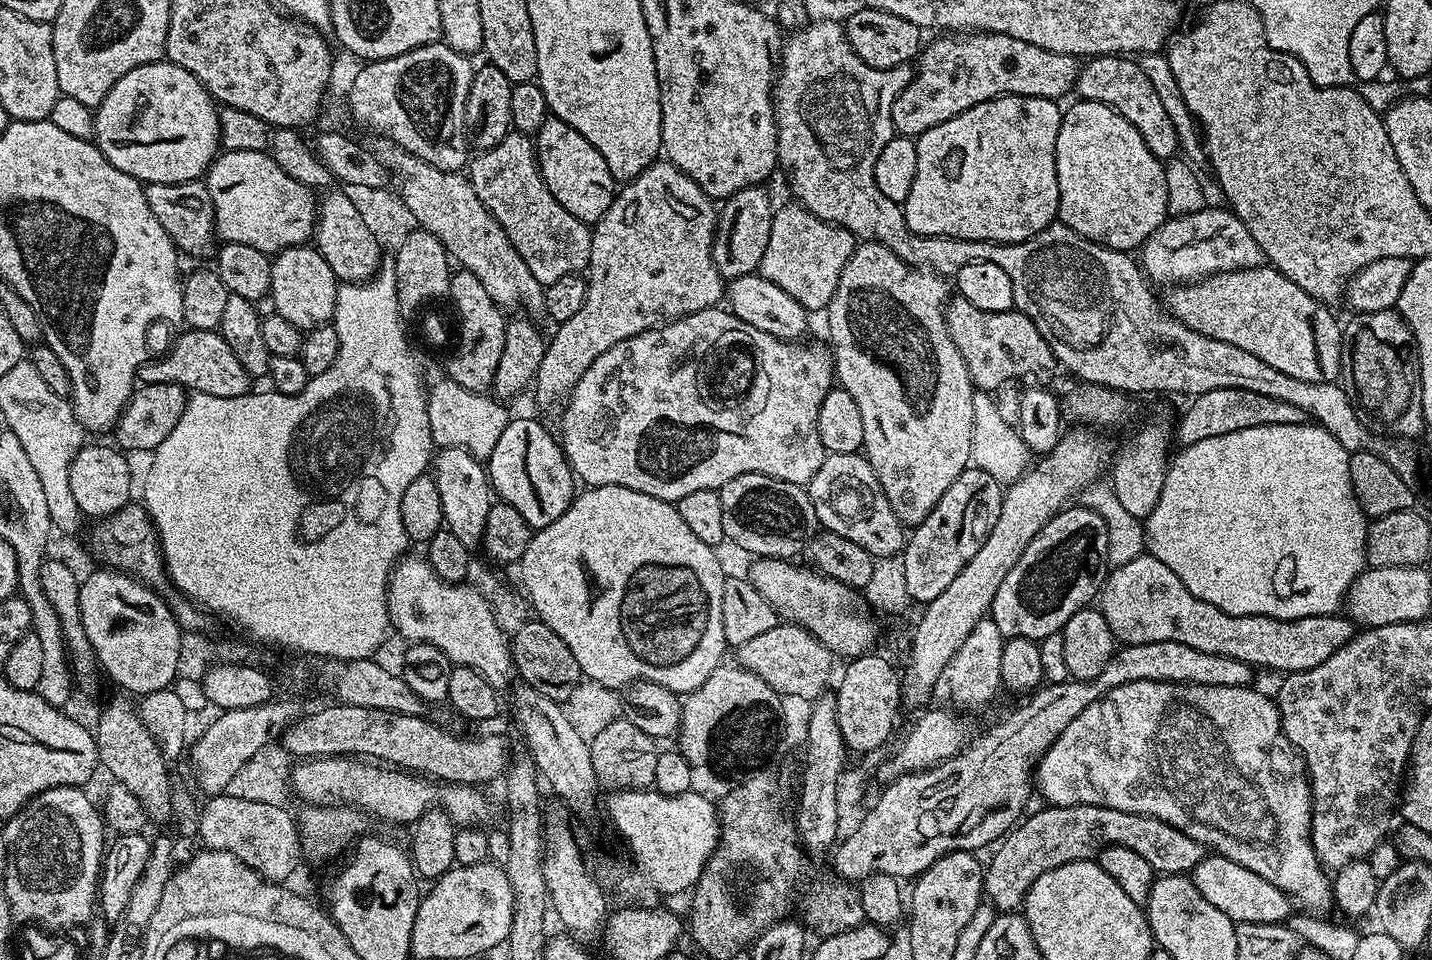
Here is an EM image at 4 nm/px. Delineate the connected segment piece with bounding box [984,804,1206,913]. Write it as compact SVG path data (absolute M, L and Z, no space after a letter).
M1105 804L1042 806L1036 812L1025 815L991 849L992 857L986 860L984 869L987 903L1001 913L1019 909L1030 886L1034 886L1034 882L1038 882L1046 870L1066 866L1075 860L1091 860L1097 855L1098 849L1106 844L1134 850L1141 858L1146 858L1146 862L1150 862L1153 873L1165 876L1191 873L1193 866L1202 862L1206 855L1204 845L1190 838L1190 834L1182 834L1182 830L1174 830L1174 826L1146 814L1130 814Z

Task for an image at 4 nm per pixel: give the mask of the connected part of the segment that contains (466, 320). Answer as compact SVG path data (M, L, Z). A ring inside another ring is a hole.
M463 270L453 271L448 296L460 321L460 346L447 361L447 379L458 382L458 386L471 392L487 393L494 382L498 361L502 358L502 342L506 342L505 313L496 305L494 298L486 294L482 282L478 282L474 274Z

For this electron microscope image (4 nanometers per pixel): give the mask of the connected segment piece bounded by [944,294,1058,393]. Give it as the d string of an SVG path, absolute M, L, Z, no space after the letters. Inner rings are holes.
M953 295L944 310L944 317L958 346L958 354L968 367L973 385L981 392L995 393L996 388L1008 384L1011 380L1024 380L1027 376L1048 376L1057 371L1056 356L1052 347L1042 338L1038 326L1026 314L1018 311L987 312L978 310L966 298Z

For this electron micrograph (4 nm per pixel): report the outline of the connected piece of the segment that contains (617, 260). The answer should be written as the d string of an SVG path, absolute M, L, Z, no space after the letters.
M667 158L657 159L656 163L651 164L646 170L642 170L642 174L638 174L634 179L627 181L617 191L610 210L606 210L606 214L602 214L600 221L592 228L590 262L586 269L586 279L588 281L586 302L582 302L582 310L578 310L578 314L574 314L574 318L570 318L567 322L559 325L555 329L556 333L553 334L552 340L550 336L544 349L542 366L538 366L538 370L536 371L534 381L536 404L546 415L553 416L553 418L559 418L564 415L564 408L572 396L572 391L578 382L578 378L582 378L586 374L586 370L590 370L594 358L606 354L606 350L610 350L618 342L622 342L626 338L634 338L646 330L660 327L662 324L668 324L671 320L680 320L683 316L689 316L698 310L717 307L725 299L726 281L721 276L718 266L714 266L714 258L712 257L712 239L716 233L717 219L717 205L702 190L702 186L698 186L698 182L694 182L694 178L690 178L682 170L678 170L678 166L674 166Z

